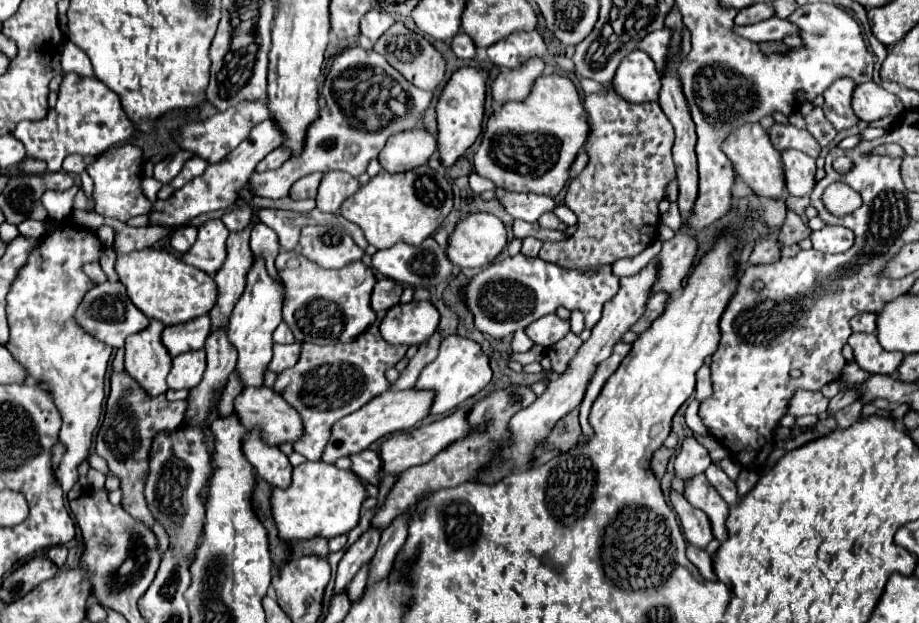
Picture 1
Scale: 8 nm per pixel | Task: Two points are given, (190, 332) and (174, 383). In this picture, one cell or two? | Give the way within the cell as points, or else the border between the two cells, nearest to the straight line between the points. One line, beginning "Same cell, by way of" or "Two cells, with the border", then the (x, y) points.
Two cells, with the border (173, 359), (176, 356), (183, 354), (184, 352), (189, 352), (190, 350), (204, 349)

